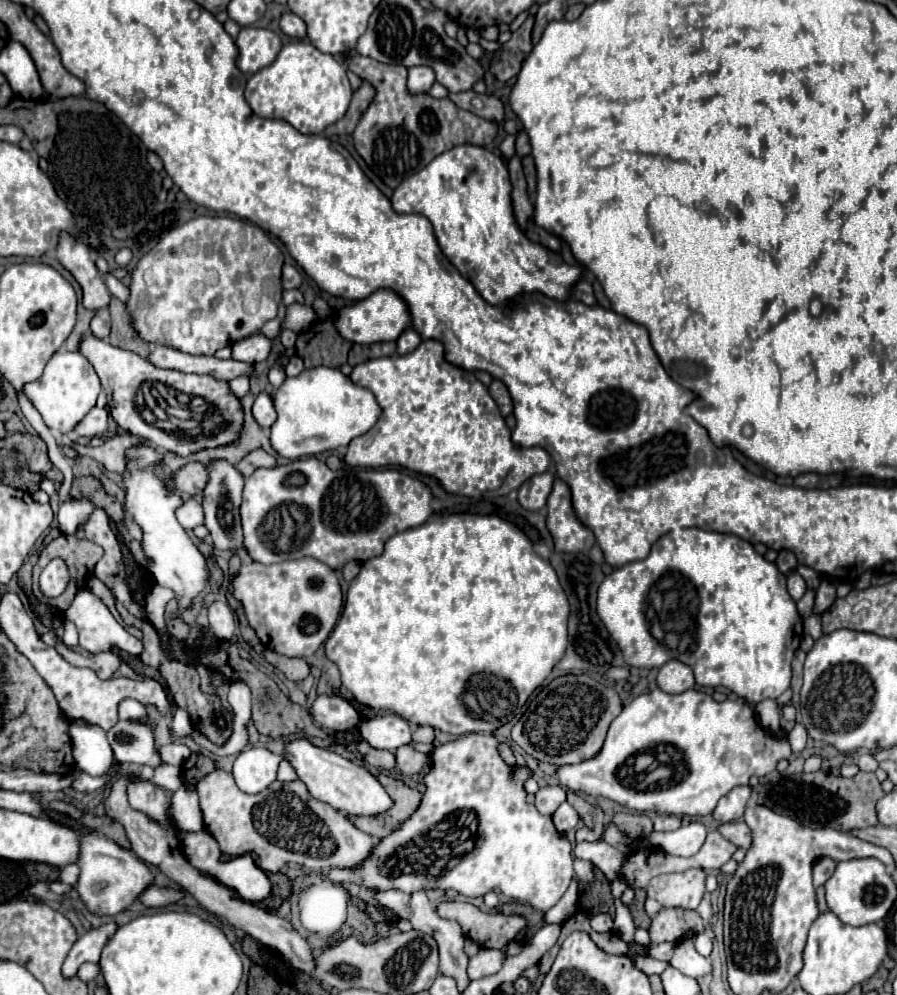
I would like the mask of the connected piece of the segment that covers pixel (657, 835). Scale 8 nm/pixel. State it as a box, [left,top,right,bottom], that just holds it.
[647,822,707,856]

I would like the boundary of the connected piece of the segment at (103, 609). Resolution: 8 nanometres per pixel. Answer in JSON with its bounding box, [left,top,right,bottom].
[67,592,143,656]

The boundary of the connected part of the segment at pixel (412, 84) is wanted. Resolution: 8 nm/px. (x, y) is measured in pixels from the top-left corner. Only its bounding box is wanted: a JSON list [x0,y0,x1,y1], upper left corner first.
[409,66,435,92]

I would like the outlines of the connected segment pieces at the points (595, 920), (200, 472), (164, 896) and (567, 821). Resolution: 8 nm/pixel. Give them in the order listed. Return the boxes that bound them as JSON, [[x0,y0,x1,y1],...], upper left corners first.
[[591,914,613,932],[173,462,205,494],[141,886,181,906],[553,802,579,834]]

